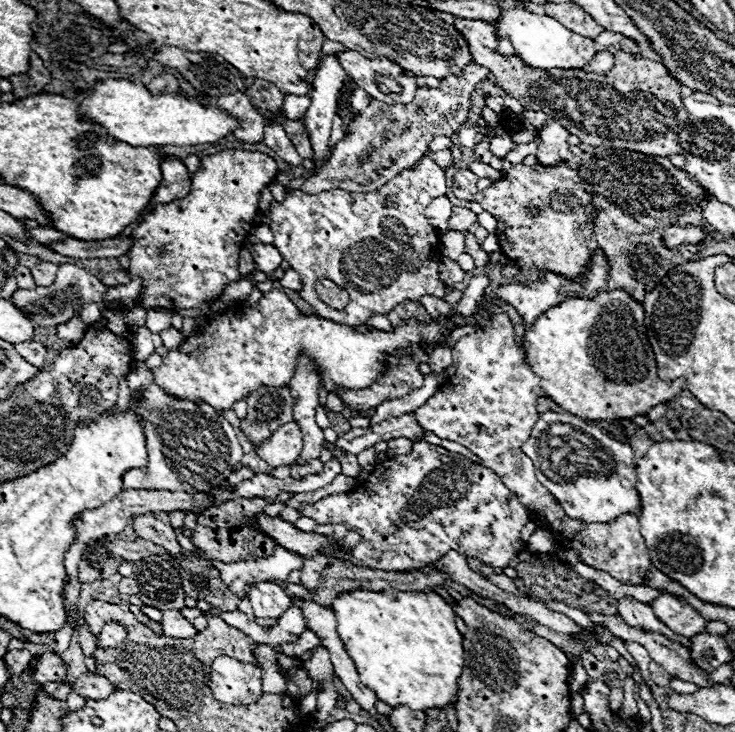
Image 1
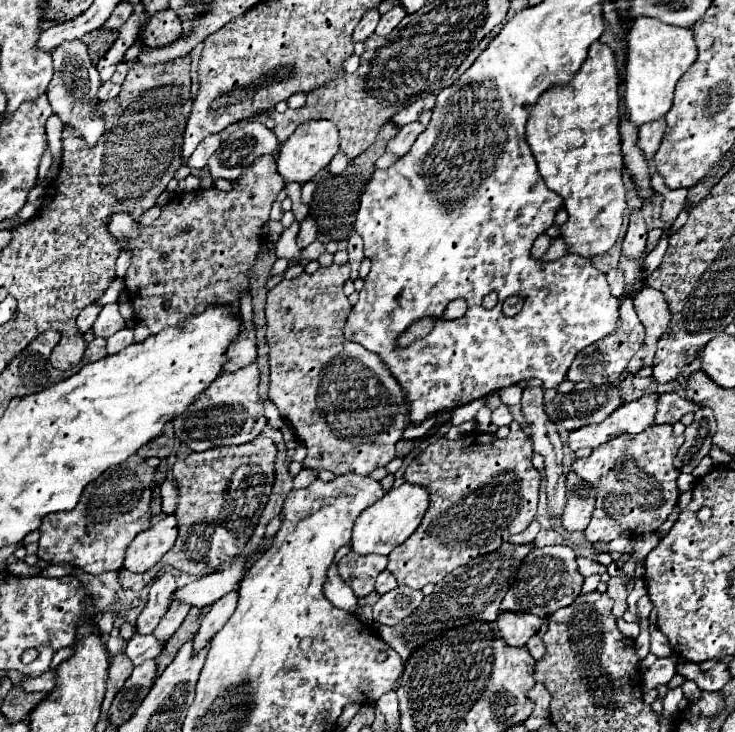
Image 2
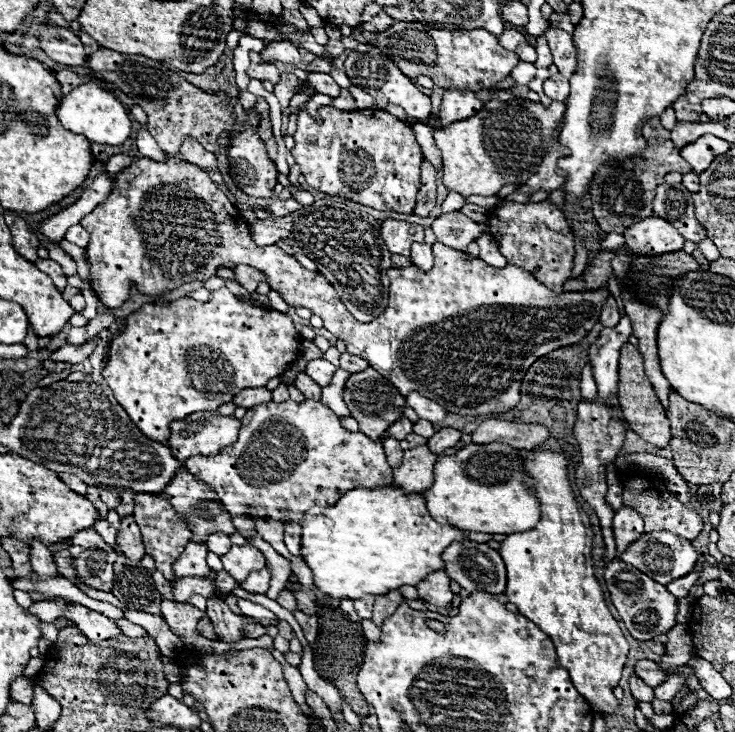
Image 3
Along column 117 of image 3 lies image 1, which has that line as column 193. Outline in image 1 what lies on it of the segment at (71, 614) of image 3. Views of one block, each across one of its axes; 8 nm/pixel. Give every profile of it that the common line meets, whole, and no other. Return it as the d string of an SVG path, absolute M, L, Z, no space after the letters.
M166 610L162 616L162 628L170 638L194 638L198 634L198 630L180 614L180 610Z

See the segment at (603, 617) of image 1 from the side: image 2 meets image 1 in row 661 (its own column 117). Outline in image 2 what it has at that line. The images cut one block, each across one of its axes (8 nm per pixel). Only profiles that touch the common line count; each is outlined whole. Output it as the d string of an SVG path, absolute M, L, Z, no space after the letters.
M116 654L114 658L110 658L110 676L108 676L108 684L106 684L106 696L104 696L104 702L102 702L102 712L104 714L108 712L110 702L116 696L116 692L124 686L132 668L134 666L132 666L132 662L126 654Z

